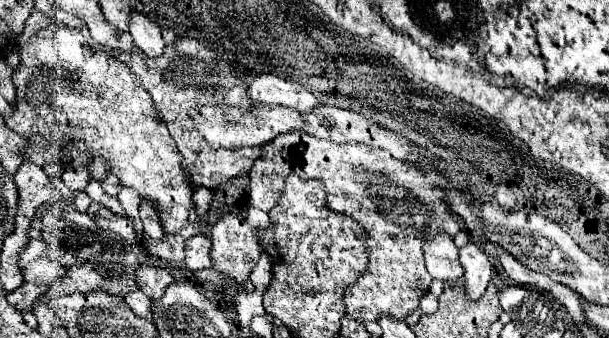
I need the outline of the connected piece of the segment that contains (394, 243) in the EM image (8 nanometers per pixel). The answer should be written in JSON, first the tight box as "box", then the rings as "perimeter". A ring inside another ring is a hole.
{"box":[249,131,461,321],"perimeter":[[[291,131],[291,133],[281,133],[275,137],[275,141],[269,141],[261,149],[261,157],[253,161],[253,167],[249,171],[249,187],[251,187],[251,203],[263,211],[271,209],[271,191],[273,187],[279,187],[283,179],[289,173],[299,175],[301,179],[319,179],[327,187],[327,201],[333,211],[339,213],[349,213],[349,217],[357,219],[367,235],[367,247],[369,247],[369,269],[351,289],[347,289],[345,305],[347,305],[347,315],[355,317],[357,321],[377,321],[381,313],[391,315],[399,321],[405,321],[405,317],[417,309],[419,299],[429,291],[431,275],[427,275],[425,263],[423,263],[423,245],[427,243],[429,235],[437,235],[439,231],[457,235],[461,231],[457,217],[451,211],[451,205],[445,201],[445,191],[439,185],[429,183],[427,175],[413,163],[397,161],[391,157],[391,153],[383,149],[375,149],[363,143],[333,143],[327,139],[317,139],[309,133],[303,131]]]}

